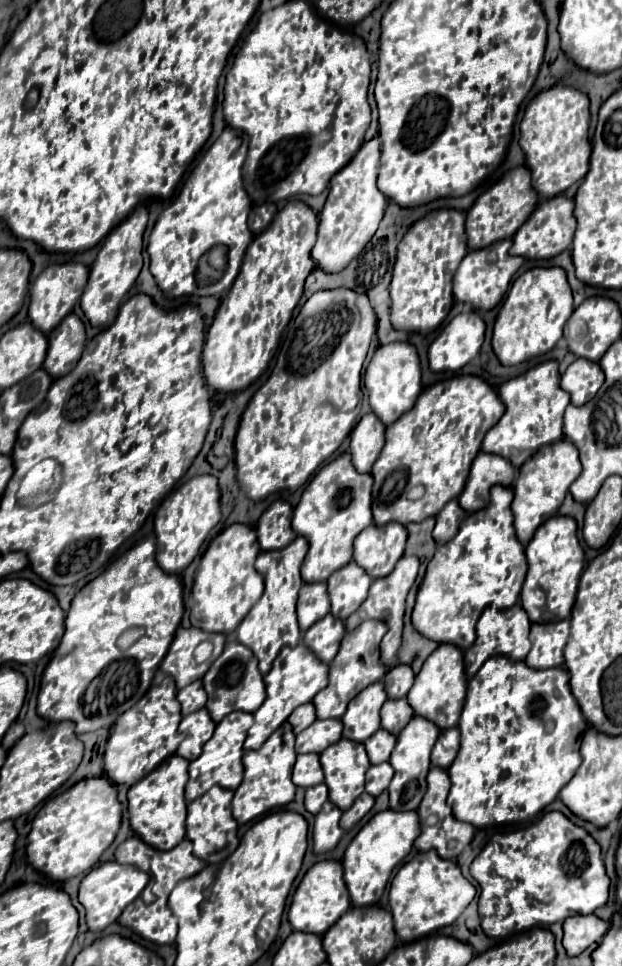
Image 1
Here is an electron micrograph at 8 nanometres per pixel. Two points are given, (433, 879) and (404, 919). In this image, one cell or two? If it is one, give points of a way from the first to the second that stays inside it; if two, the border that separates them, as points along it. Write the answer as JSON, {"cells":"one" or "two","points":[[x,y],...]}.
{"cells":"one","points":[[416,898]]}

